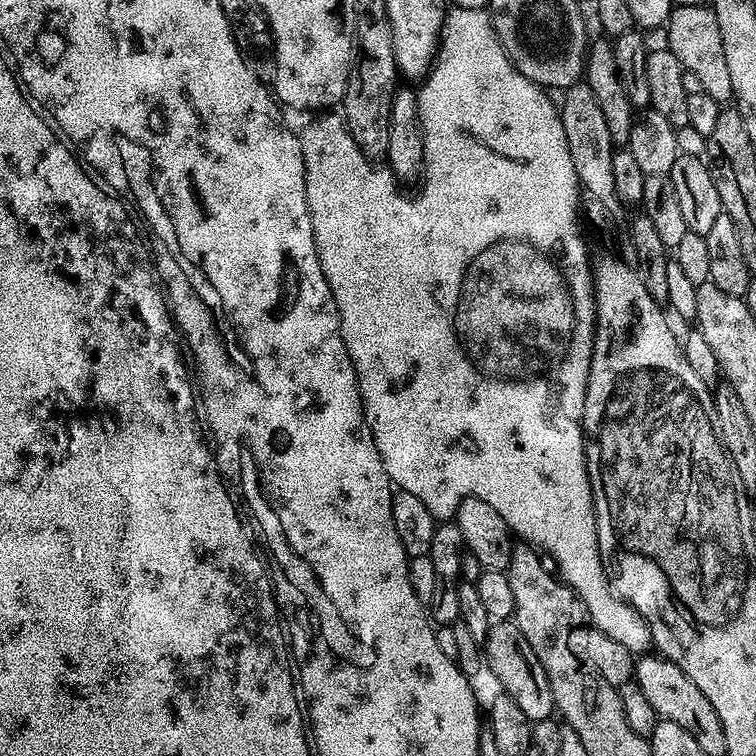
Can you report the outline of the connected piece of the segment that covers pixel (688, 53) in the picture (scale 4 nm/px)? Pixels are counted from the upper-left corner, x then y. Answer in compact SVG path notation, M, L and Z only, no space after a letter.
M677 3L666 25L668 40L666 46L682 62L685 73L697 80L699 91L710 94L710 98L721 102L733 99L734 93L730 82L730 66L726 66L726 50L722 46L722 30L718 26L718 18L711 7L700 4Z

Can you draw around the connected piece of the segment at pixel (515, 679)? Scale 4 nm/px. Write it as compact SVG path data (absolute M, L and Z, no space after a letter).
M503 620L501 624L492 624L489 627L482 652L486 657L486 667L498 674L498 682L502 682L504 693L518 702L522 714L526 714L530 722L547 720L553 715L552 691L546 678L546 670L542 662L538 662L538 654L530 650L530 642L522 638L522 630L518 630L512 620Z

